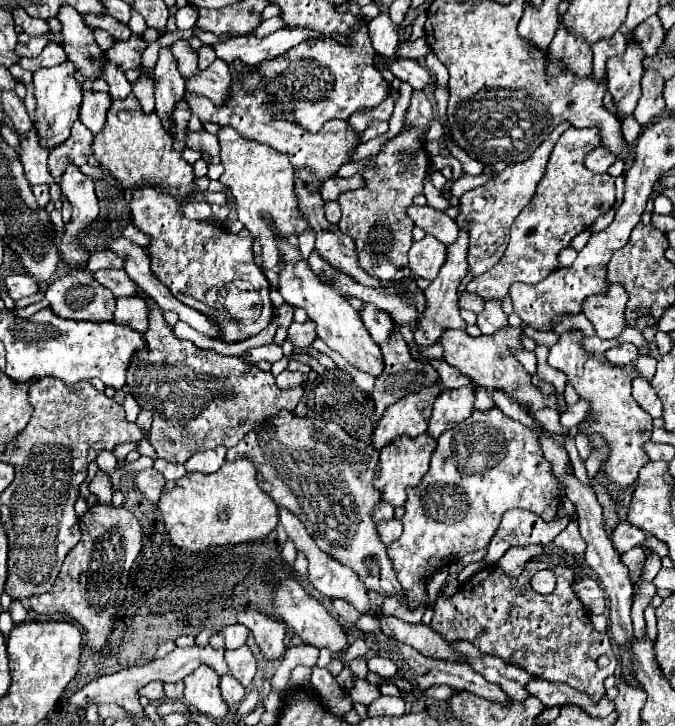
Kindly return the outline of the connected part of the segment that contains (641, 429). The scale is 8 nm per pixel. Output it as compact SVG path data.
M563 333L559 341L549 349L549 365L555 369L561 369L567 375L567 381L575 387L579 397L587 399L591 405L591 411L587 411L587 417L579 423L579 431L591 441L593 435L599 435L605 439L609 447L607 459L601 463L601 473L607 475L613 483L627 487L637 481L639 469L649 461L649 457L643 453L643 445L651 439L653 431L653 419L643 413L643 409L637 405L637 401L631 397L631 377L623 369L611 365L609 361L599 361L589 355L581 345L583 335Z

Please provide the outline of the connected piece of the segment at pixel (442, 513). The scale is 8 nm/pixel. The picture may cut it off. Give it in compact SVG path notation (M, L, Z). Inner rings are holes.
M497 407L487 411L473 411L471 417L445 431L437 439L429 471L425 473L419 487L407 491L405 515L401 519L403 535L387 547L387 553L393 561L393 571L403 591L407 593L409 609L419 607L423 601L427 603L425 585L435 571L441 571L455 563L459 557L489 545L505 511L529 509L531 513L545 517L545 521L551 521L557 515L559 503L561 497L557 491L557 481L551 477L551 465L547 465L547 459L543 457L539 437L519 421L507 417Z

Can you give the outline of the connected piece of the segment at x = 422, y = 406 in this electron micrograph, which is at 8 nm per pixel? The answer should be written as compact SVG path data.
M433 385L389 405L373 429L371 441L375 449L383 449L383 445L391 445L391 441L395 441L395 437L401 435L407 437L421 435L427 429L431 417L431 405L439 393L441 387Z

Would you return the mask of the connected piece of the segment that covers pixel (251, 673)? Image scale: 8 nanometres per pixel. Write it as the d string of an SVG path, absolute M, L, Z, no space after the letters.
M247 645L239 647L239 649L233 649L233 651L225 651L225 661L229 665L229 673L239 679L245 687L249 687L249 683L253 681L255 677L255 657L253 653L249 651Z

